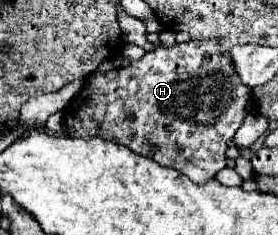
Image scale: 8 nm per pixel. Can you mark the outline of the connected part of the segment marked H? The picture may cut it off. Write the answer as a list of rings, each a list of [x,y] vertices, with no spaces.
[[[189,41],[173,47],[157,47],[129,67],[89,75],[83,89],[63,109],[63,129],[69,137],[101,137],[105,141],[121,143],[163,167],[183,171],[195,183],[203,183],[213,179],[227,165],[227,143],[233,139],[251,109],[251,89],[239,83],[239,75],[231,69],[229,53],[221,55],[219,51],[219,41]]]

